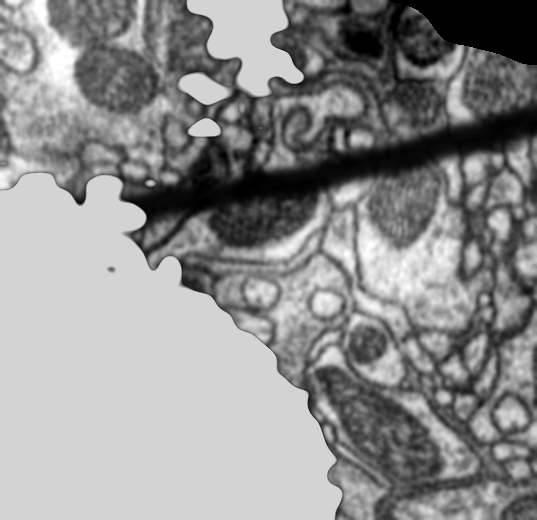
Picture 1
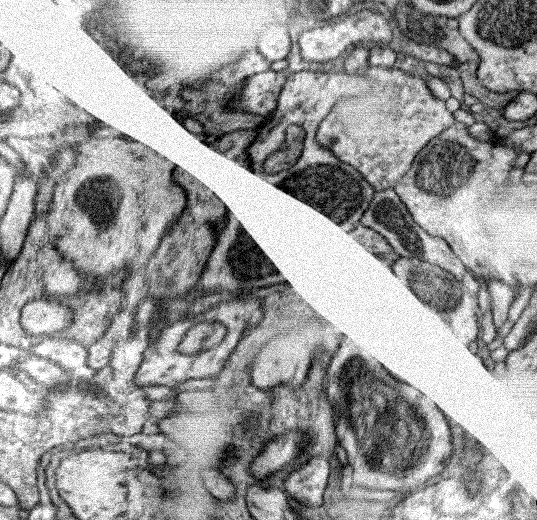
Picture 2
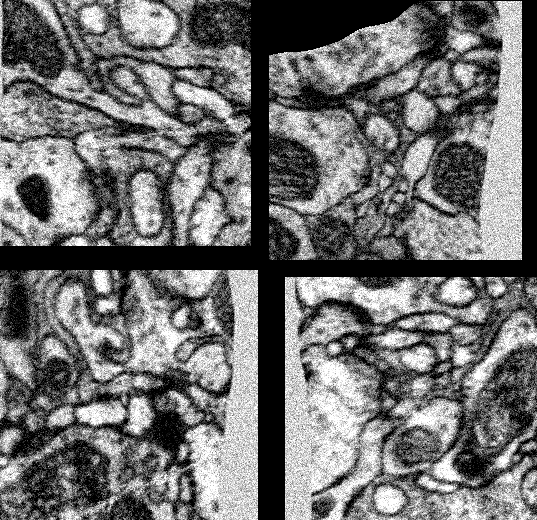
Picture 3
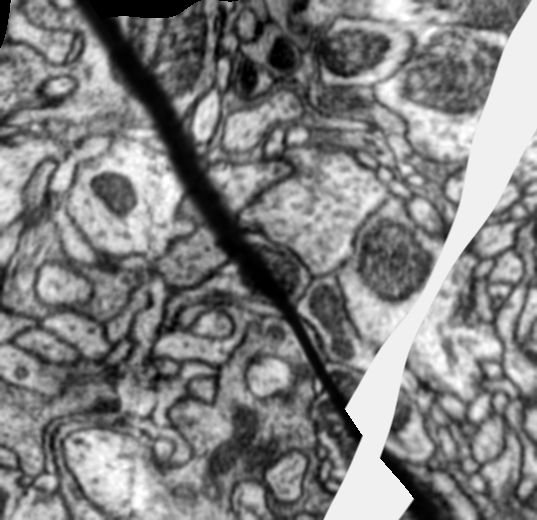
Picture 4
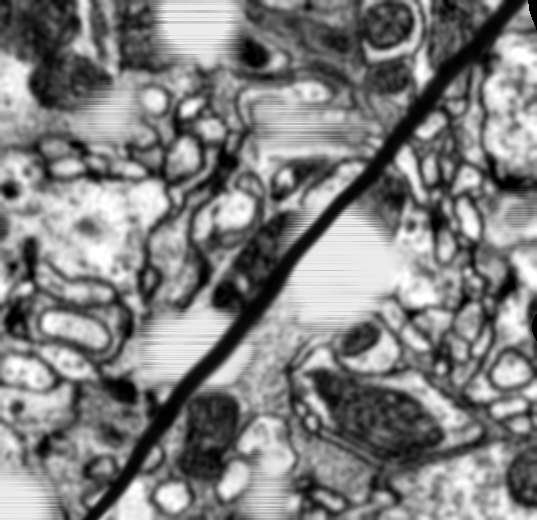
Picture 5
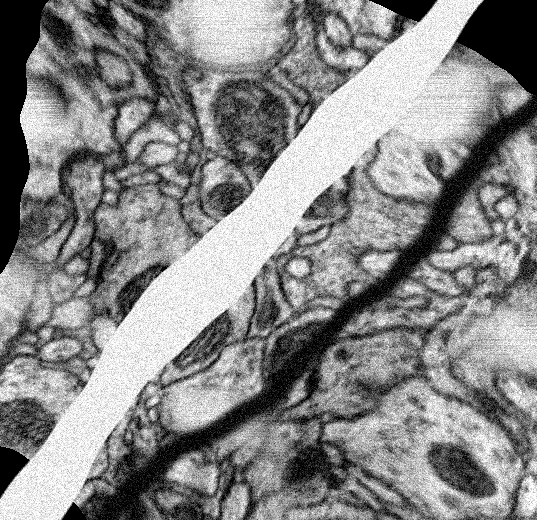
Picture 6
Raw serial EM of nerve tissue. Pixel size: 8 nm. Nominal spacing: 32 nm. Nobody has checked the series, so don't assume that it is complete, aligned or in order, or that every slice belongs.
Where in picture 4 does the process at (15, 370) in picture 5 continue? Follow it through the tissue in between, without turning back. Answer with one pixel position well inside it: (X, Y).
(44, 345)

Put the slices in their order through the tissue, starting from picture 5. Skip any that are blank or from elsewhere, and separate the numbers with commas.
5, 1, 3, 6, 4, 2

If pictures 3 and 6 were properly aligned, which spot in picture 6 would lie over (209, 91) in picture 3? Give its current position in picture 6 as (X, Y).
(460, 249)

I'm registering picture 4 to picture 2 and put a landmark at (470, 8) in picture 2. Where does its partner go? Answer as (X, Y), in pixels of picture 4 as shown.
(391, 75)

